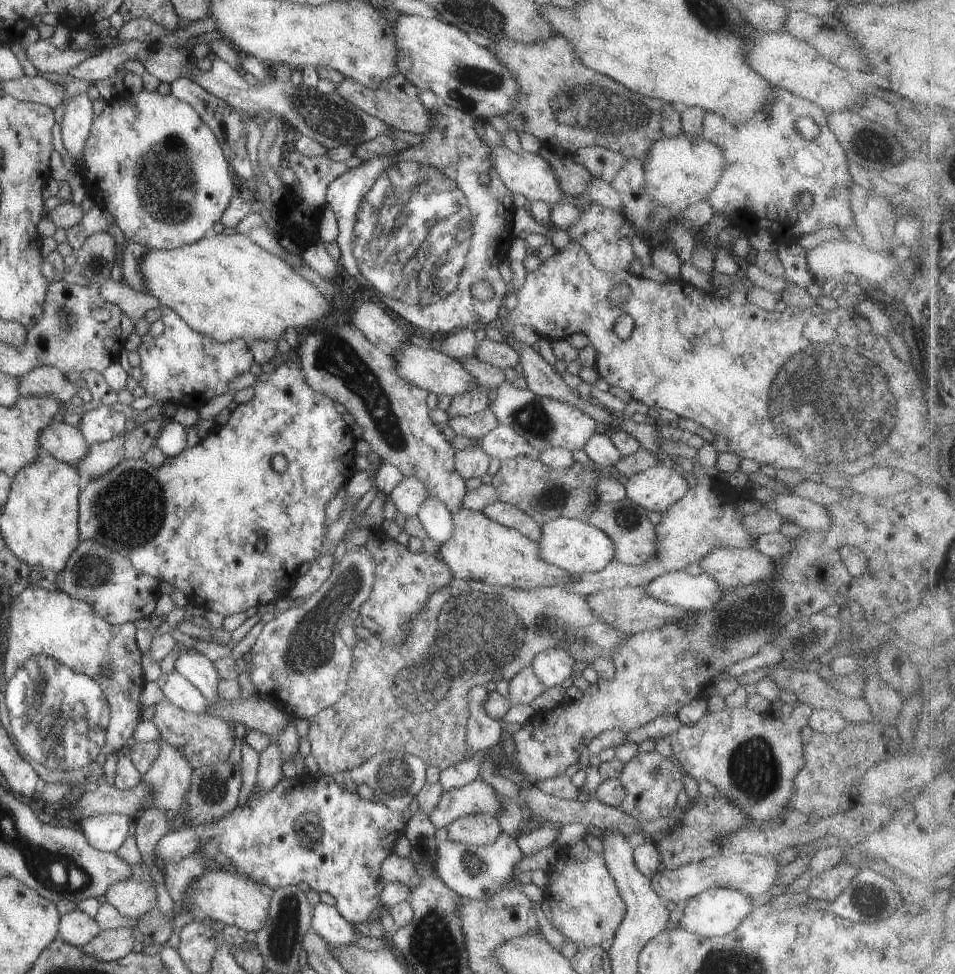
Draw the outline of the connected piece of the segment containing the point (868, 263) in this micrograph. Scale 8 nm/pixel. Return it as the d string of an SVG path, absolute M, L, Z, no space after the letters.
M845 238L822 241L819 245L806 252L807 268L819 281L832 277L839 279L846 272L851 272L855 276L861 276L865 280L881 282L885 280L899 264L891 258L878 252L871 252L865 245L855 244L845 240Z

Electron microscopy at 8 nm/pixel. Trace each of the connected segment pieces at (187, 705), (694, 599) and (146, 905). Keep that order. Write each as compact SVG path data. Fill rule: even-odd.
M160 673L155 682L163 696L181 710L193 714L205 713L206 698L181 673Z
M683 570L652 578L643 588L652 599L684 611L704 611L713 607L725 590L706 574L692 576Z
M137 863L129 866L133 868L133 876L110 884L102 895L105 902L111 904L121 916L136 919L147 911L155 910L155 886L153 886L153 879L149 877L148 870L143 864Z

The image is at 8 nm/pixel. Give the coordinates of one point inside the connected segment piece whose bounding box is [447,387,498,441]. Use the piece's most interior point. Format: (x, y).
(475, 425)

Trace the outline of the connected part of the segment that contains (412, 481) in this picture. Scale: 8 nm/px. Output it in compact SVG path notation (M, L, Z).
M405 476L389 493L389 498L396 510L405 517L415 515L421 501L424 501L426 496L426 488L418 478Z

